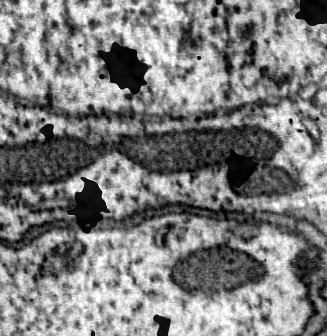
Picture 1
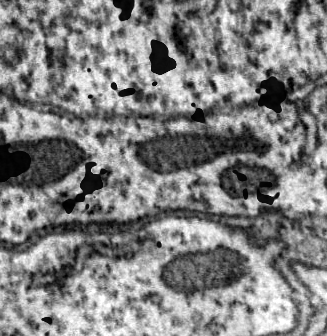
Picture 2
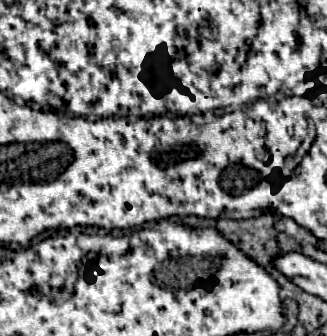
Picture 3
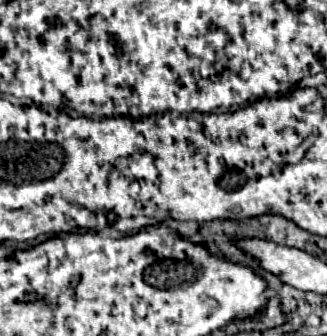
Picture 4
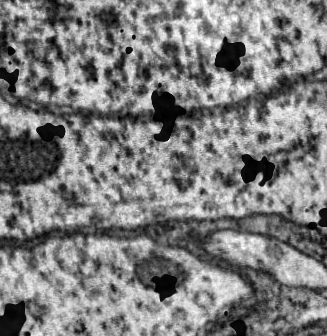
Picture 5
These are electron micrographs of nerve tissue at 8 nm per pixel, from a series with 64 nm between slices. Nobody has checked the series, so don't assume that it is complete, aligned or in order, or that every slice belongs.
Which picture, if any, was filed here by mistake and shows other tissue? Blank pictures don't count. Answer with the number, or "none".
none

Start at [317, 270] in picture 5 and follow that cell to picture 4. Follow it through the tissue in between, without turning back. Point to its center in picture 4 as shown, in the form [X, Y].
[294, 267]

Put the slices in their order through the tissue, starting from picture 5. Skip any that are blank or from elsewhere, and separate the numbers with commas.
5, 4, 3, 2, 1

